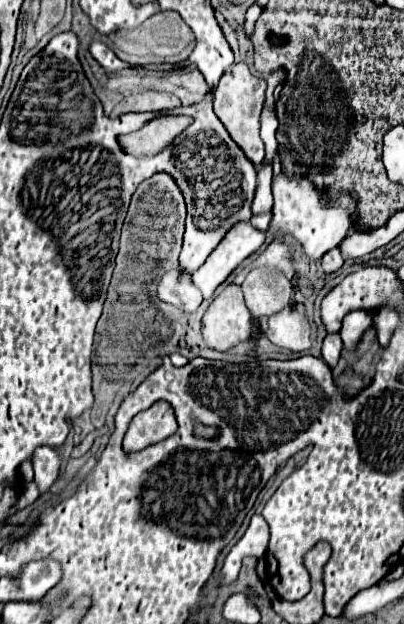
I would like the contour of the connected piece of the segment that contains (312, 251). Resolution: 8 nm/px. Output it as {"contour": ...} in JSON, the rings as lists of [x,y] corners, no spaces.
{"contour":[[[280,175],[272,183],[274,193],[274,209],[270,229],[276,229],[284,235],[292,235],[298,243],[302,243],[302,251],[310,259],[322,259],[322,255],[344,239],[344,233],[352,227],[354,219],[354,199],[352,197],[336,197],[334,205],[324,205],[320,201],[320,193],[308,179],[288,179]]]}

